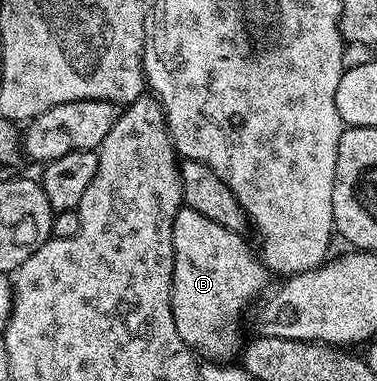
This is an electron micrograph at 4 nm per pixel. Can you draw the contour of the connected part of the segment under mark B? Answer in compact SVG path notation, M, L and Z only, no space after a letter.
M186 206L173 222L173 326L191 349L211 362L231 362L240 355L239 319L268 287L267 267L243 238Z

